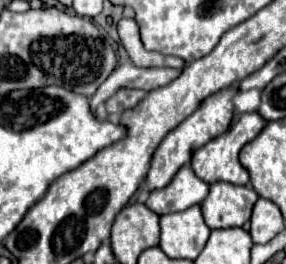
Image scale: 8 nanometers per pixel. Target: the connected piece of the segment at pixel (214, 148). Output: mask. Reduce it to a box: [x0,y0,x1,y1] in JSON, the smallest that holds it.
[191,112,265,184]

